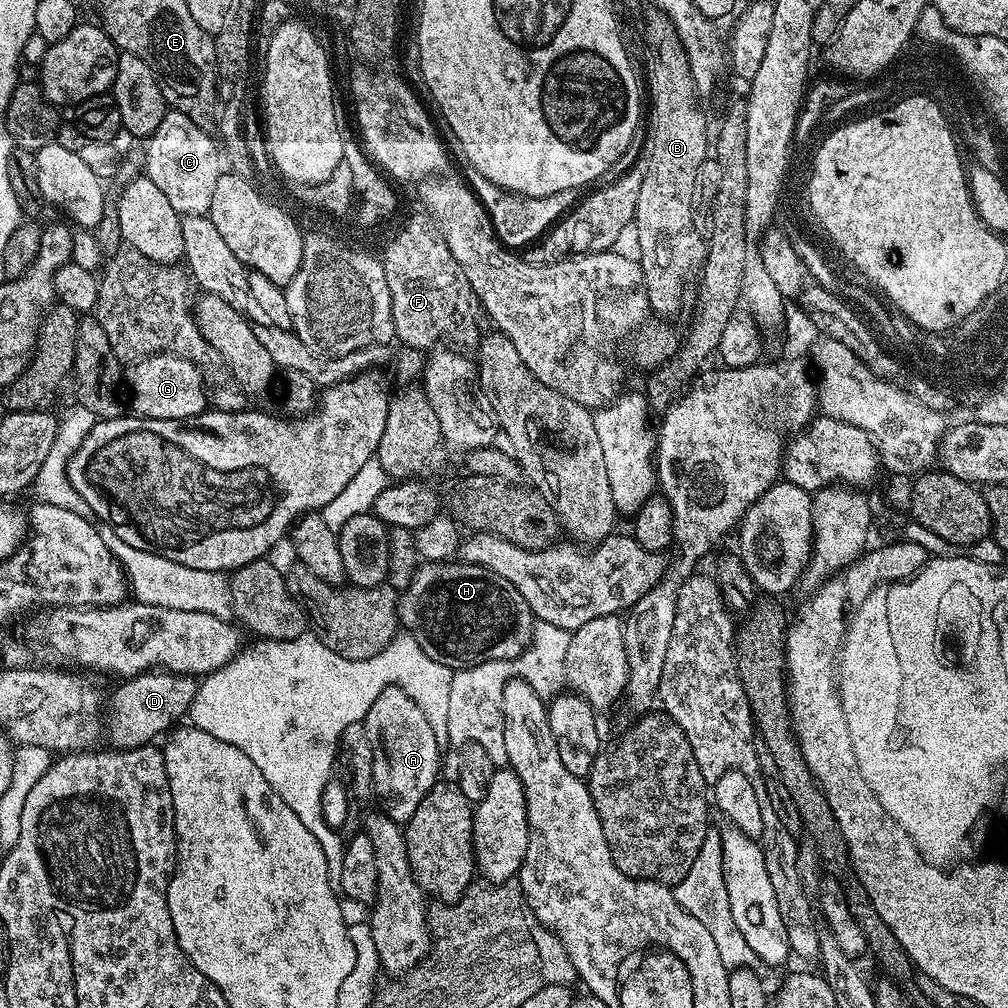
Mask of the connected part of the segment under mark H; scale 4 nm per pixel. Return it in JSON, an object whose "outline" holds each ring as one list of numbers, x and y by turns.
{"outline":[[424,562,416,569,414,578,410,582,409,591,406,593,404,603,398,609,403,631,412,636,414,642,418,642,418,646,422,646,422,650,426,650,426,654,430,654,430,658,434,658,434,662,442,662,442,666,447,668,459,670,491,660,517,660,526,649,524,642,532,641,532,635,529,634,528,629,534,626,534,617,526,598,522,598,522,594,518,594,518,590,514,590,514,586,510,586,510,582,506,582,506,578,502,578,502,574,494,574,488,568,463,562]]}

